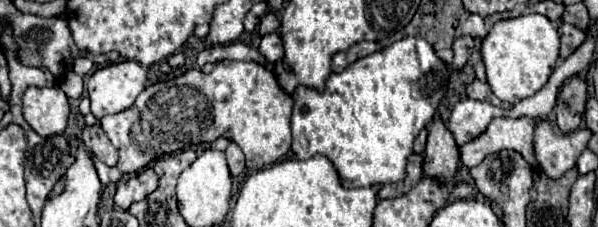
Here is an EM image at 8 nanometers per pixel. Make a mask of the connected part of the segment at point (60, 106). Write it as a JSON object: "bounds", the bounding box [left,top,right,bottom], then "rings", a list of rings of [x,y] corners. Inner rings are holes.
{"bounds":[23,86,69,136],"rings":[[[59,86],[27,88],[23,94],[23,116],[39,136],[63,134],[69,114],[69,100]]]}

